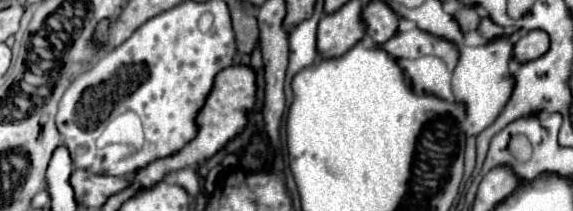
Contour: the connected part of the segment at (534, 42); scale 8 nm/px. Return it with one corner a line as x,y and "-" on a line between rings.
530,31
524,37
520,37
518,43
514,43
514,59
518,63
532,61
544,55
548,51
548,45
550,45
550,39
544,31

